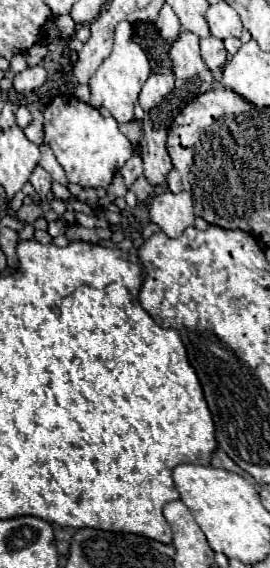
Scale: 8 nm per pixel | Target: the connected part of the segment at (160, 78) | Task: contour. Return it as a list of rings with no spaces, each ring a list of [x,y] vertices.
[[[151,73],[139,93],[139,105],[143,107],[143,111],[149,111],[157,103],[161,103],[165,99],[165,95],[171,91],[173,91],[173,75],[171,73],[167,73],[167,75]]]

